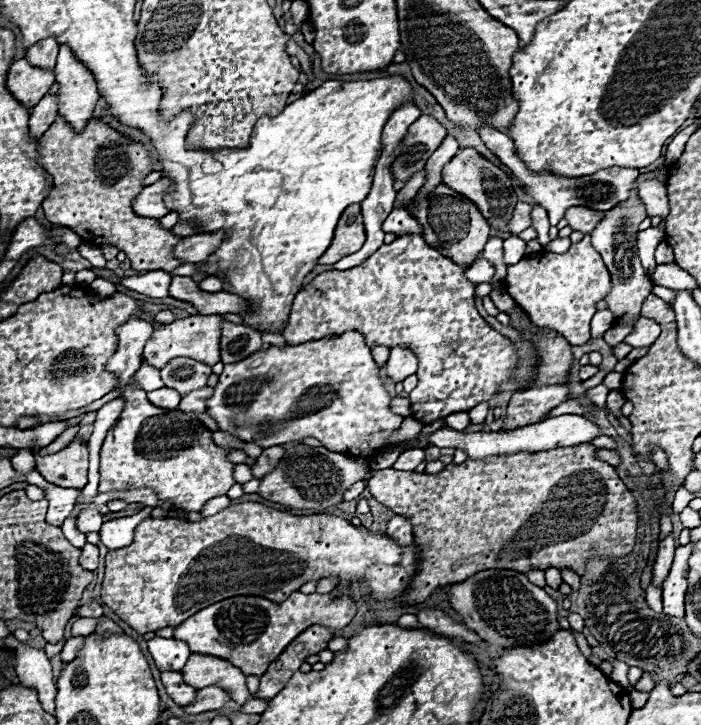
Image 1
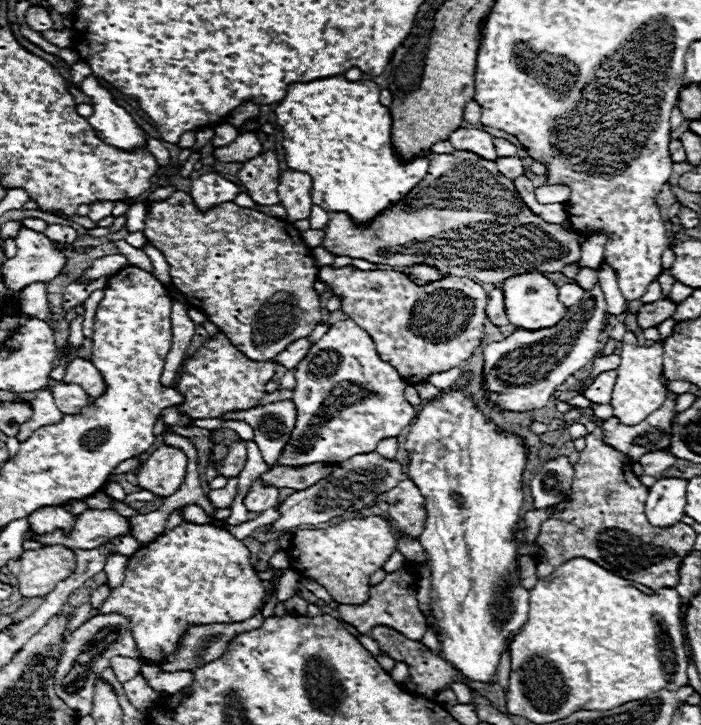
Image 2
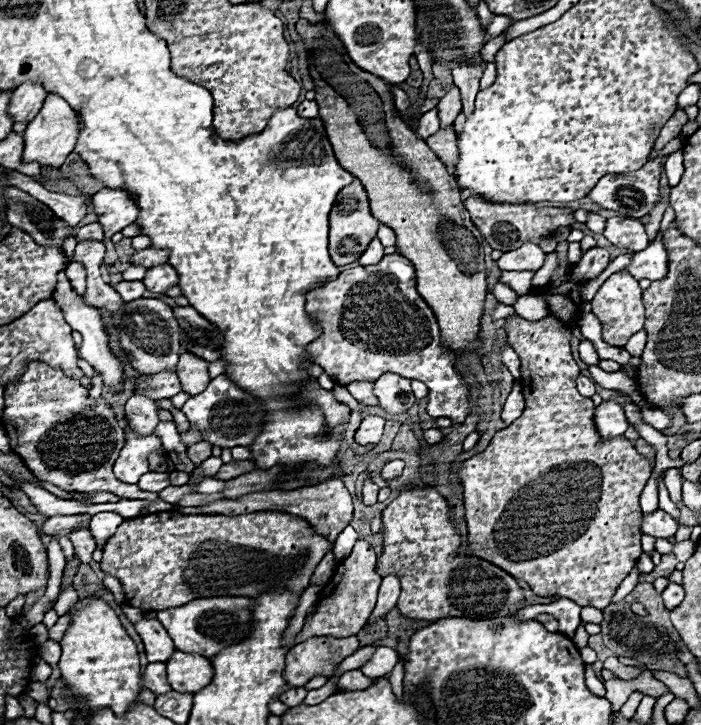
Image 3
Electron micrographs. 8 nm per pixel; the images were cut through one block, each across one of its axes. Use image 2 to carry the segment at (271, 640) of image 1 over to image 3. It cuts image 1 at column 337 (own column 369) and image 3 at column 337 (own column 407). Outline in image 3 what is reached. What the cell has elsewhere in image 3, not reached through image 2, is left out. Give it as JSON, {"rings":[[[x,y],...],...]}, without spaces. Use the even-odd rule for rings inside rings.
{"rings":[[[358,540],[352,554],[348,558],[344,558],[338,564],[338,572],[334,572],[332,580],[326,584],[316,612],[312,612],[300,632],[300,640],[304,642],[308,638],[314,636],[350,636],[350,634],[358,634],[364,626],[364,622],[368,622],[374,604],[376,604],[376,594],[378,594],[378,586],[380,586],[382,576],[378,576],[376,572],[376,552],[374,548],[364,542]]]}

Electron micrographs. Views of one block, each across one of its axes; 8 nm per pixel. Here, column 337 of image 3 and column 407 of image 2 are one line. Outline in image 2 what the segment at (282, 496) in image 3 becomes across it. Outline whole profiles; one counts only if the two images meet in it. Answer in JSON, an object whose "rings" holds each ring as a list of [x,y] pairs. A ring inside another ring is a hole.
{"rings":[[[402,480],[392,492],[380,496],[382,502],[388,502],[388,514],[394,526],[408,538],[418,538],[424,528],[426,508],[420,490],[412,480]]]}

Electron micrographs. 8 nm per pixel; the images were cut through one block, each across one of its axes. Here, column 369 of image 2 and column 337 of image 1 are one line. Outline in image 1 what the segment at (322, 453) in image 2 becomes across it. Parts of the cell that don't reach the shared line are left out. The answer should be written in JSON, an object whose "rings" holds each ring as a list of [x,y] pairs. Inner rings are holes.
{"rings":[[[350,330],[350,332],[344,332],[344,334],[326,336],[322,340],[312,340],[312,342],[306,342],[306,344],[296,344],[296,346],[284,344],[284,348],[270,346],[268,350],[256,352],[254,356],[248,356],[246,360],[240,360],[238,364],[226,364],[224,366],[224,372],[220,374],[220,382],[214,386],[214,394],[208,400],[208,414],[218,422],[218,426],[220,426],[222,432],[230,432],[230,434],[238,436],[244,442],[256,442],[262,448],[270,448],[270,446],[278,446],[278,444],[286,444],[286,442],[294,442],[294,440],[302,440],[302,438],[316,438],[316,440],[322,442],[324,448],[328,448],[332,452],[340,452],[340,454],[354,456],[354,458],[376,458],[380,454],[386,454],[386,452],[392,452],[392,450],[400,450],[408,442],[412,442],[412,440],[392,442],[392,436],[402,426],[404,416],[394,414],[390,410],[390,400],[392,398],[388,396],[388,392],[384,388],[384,382],[382,382],[382,376],[380,376],[380,368],[376,366],[372,354],[370,354],[370,348],[368,348],[368,344],[364,340],[364,336],[360,332],[356,332],[356,330]]]}

